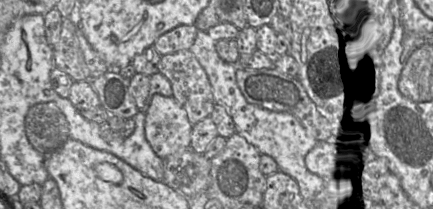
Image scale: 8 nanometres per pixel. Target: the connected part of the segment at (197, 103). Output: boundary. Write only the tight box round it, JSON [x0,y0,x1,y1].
[158,50,216,124]

